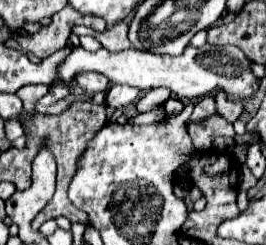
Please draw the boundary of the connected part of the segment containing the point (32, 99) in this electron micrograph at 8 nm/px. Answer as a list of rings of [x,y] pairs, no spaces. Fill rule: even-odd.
[[[26,85],[16,91],[16,95],[24,101],[24,109],[30,113],[34,111],[34,105],[40,101],[44,93],[46,93],[46,85]]]

